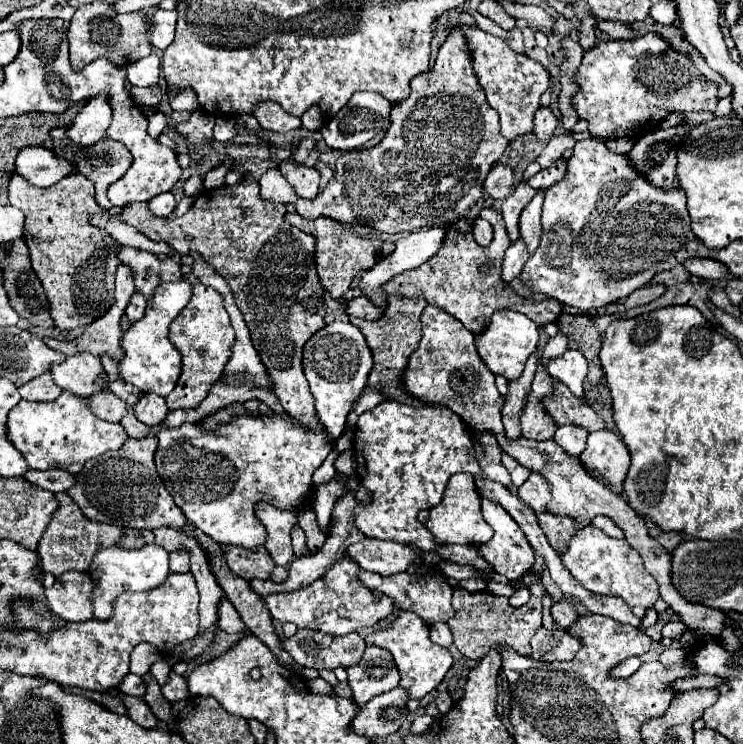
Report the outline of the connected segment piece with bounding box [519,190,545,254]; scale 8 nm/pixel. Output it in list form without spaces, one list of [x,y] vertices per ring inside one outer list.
[[[539,190],[535,194],[535,198],[525,206],[525,210],[521,212],[519,218],[519,230],[521,230],[521,238],[527,242],[527,250],[529,254],[533,254],[539,246],[541,240],[541,206],[543,206],[543,196],[545,190]]]

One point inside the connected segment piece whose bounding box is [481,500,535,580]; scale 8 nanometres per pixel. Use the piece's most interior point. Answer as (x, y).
(509, 553)

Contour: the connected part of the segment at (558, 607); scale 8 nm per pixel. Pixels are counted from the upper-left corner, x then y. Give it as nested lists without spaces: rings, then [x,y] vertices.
[[[573,600],[555,602],[555,604],[551,606],[551,616],[553,616],[553,620],[557,622],[557,626],[561,626],[561,628],[569,628],[569,626],[579,618]]]

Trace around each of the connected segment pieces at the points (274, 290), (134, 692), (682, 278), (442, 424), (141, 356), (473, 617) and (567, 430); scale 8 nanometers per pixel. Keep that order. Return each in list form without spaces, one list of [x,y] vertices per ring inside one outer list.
[[[243,172],[239,184],[205,190],[195,198],[189,212],[175,220],[157,218],[149,212],[147,204],[139,202],[123,208],[121,220],[135,226],[149,240],[167,242],[179,254],[197,250],[213,264],[215,272],[231,286],[235,302],[251,332],[251,340],[275,384],[281,406],[311,432],[317,432],[321,430],[321,424],[301,358],[303,344],[325,326],[325,290],[315,268],[315,236],[291,226],[285,220],[285,214],[285,204],[261,202],[259,182],[251,172]]]
[[[127,674],[119,686],[119,692],[127,694],[127,696],[143,696],[145,694],[145,682],[137,674]]]
[[[677,264],[675,268],[657,274],[651,282],[661,282],[661,284],[665,284],[665,286],[671,286],[671,284],[677,284],[677,282],[687,282],[689,278],[691,278],[691,274],[685,272],[685,266],[683,266],[683,264]]]
[[[381,402],[357,420],[355,456],[361,482],[373,492],[371,506],[357,504],[355,508],[357,528],[367,538],[415,544],[425,552],[431,552],[437,544],[433,534],[417,520],[417,512],[439,504],[439,496],[455,472],[485,476],[473,458],[465,422],[451,410]]]
[[[185,280],[177,282],[165,282],[155,288],[151,300],[147,302],[145,316],[137,322],[133,322],[125,332],[121,340],[123,358],[119,360],[119,376],[139,388],[159,388],[159,386],[175,386],[175,376],[181,372],[181,356],[177,354],[175,346],[167,340],[167,330],[171,320],[187,306],[187,300],[191,298],[191,284]]]
[[[535,584],[529,588],[531,600],[519,608],[511,606],[505,596],[497,596],[489,590],[485,592],[467,592],[467,590],[453,590],[453,610],[455,614],[447,620],[447,626],[453,632],[453,644],[461,654],[465,654],[469,660],[483,660],[483,656],[489,654],[489,650],[499,650],[501,646],[513,648],[521,656],[529,656],[529,640],[541,624],[541,596],[545,594],[545,588]]]
[[[559,426],[553,440],[569,454],[569,456],[579,456],[585,450],[587,444],[587,430],[579,426]]]

